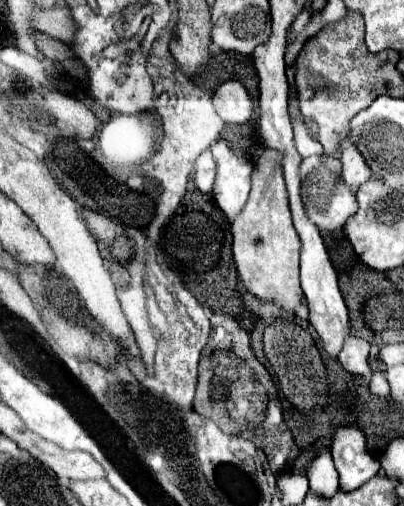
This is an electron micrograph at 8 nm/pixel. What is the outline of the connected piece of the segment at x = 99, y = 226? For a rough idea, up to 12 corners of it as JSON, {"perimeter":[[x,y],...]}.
{"perimeter":[[83,209],[89,231],[101,249],[109,249],[121,233],[111,219]]}

